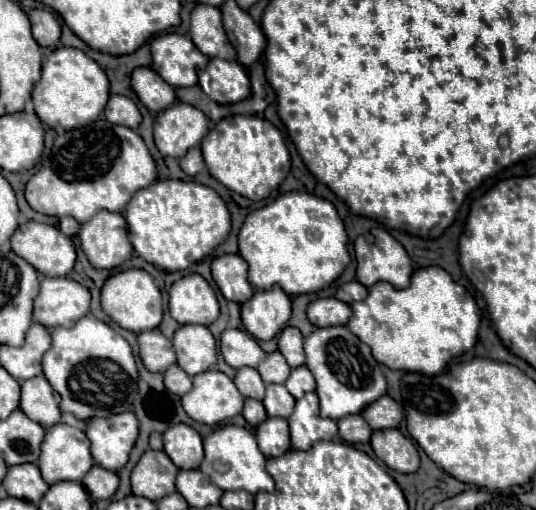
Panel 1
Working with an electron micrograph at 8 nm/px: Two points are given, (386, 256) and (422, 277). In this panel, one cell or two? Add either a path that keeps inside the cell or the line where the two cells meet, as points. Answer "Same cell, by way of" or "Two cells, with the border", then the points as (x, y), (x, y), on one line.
Two cells, with the border (368, 287), (373, 286), (377, 282), (385, 281), (390, 282), (398, 289), (406, 288), (410, 284), (410, 277), (415, 268)

